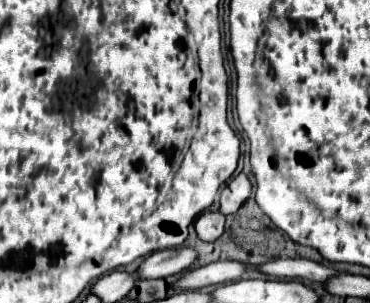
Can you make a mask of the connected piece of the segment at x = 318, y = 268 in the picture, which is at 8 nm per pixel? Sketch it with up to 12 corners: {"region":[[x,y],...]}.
{"region":[[309,258],[271,260],[259,272],[325,282],[339,270]]}

